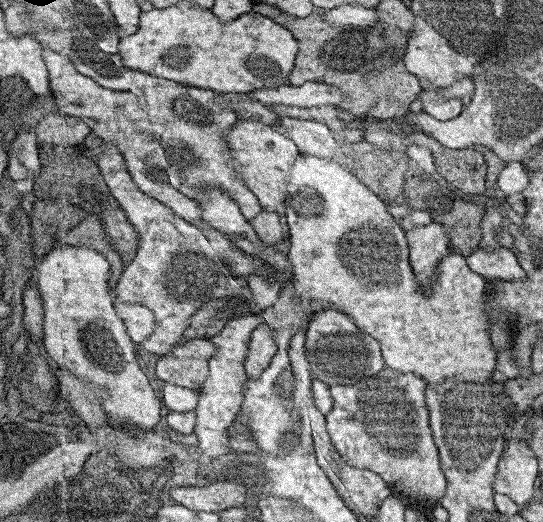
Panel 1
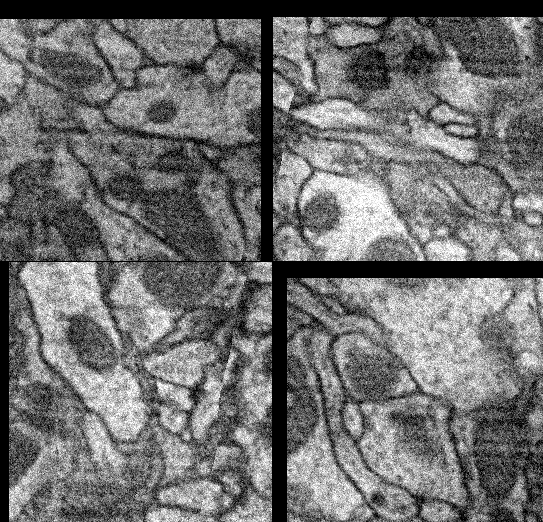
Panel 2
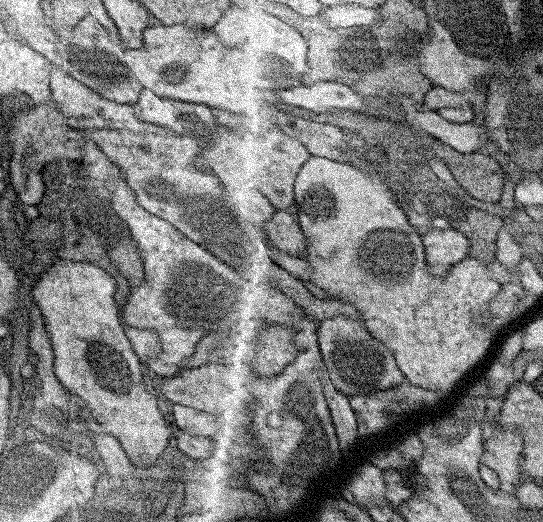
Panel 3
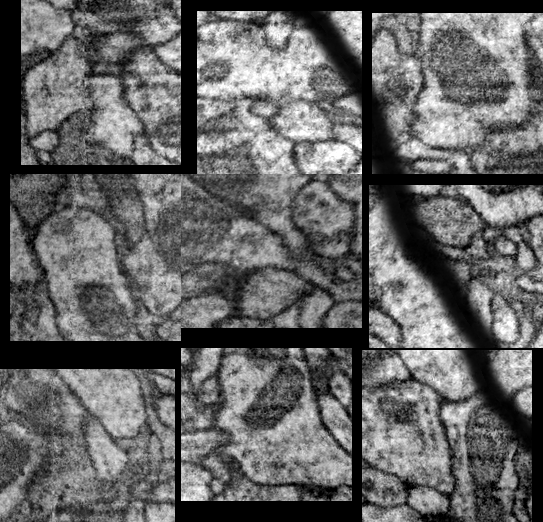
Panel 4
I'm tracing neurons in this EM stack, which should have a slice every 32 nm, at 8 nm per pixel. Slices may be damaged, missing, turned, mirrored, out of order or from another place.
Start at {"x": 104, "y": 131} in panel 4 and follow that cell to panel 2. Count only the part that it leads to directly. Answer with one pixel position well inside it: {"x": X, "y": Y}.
{"x": 66, "y": 175}

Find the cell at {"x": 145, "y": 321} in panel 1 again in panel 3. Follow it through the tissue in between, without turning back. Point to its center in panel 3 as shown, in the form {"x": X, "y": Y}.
{"x": 146, "y": 343}

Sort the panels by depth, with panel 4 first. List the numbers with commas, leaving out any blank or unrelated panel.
4, 2, 3, 1

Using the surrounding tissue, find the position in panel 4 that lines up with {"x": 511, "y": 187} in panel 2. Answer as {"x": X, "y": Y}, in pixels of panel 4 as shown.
{"x": 484, "y": 217}

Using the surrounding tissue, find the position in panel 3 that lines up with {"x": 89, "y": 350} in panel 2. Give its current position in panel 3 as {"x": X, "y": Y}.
{"x": 105, "y": 372}

